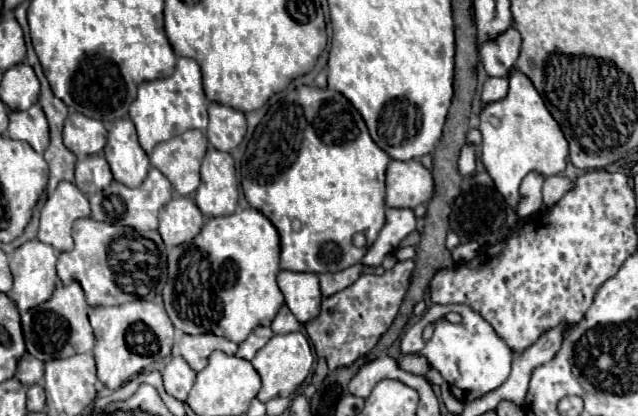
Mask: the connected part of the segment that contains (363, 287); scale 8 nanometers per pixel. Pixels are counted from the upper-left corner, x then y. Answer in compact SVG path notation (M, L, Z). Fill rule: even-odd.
M413 259L397 261L395 267L383 275L361 275L351 287L323 299L323 313L305 323L305 329L315 347L315 353L327 359L329 371L353 365L359 357L377 345L379 337L391 327L399 311L403 295L409 287L413 267Z

